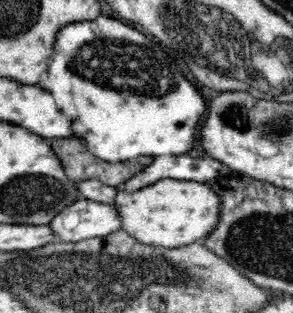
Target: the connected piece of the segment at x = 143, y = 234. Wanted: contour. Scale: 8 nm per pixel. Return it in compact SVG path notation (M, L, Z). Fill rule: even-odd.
M163 178L151 186L145 186L137 192L117 192L117 198L113 202L115 210L119 212L119 218L123 222L123 230L129 232L133 238L143 242L145 246L163 246L165 250L191 246L197 242L205 242L219 226L221 218L221 196L207 184L191 182L191 180L175 180L175 178Z

